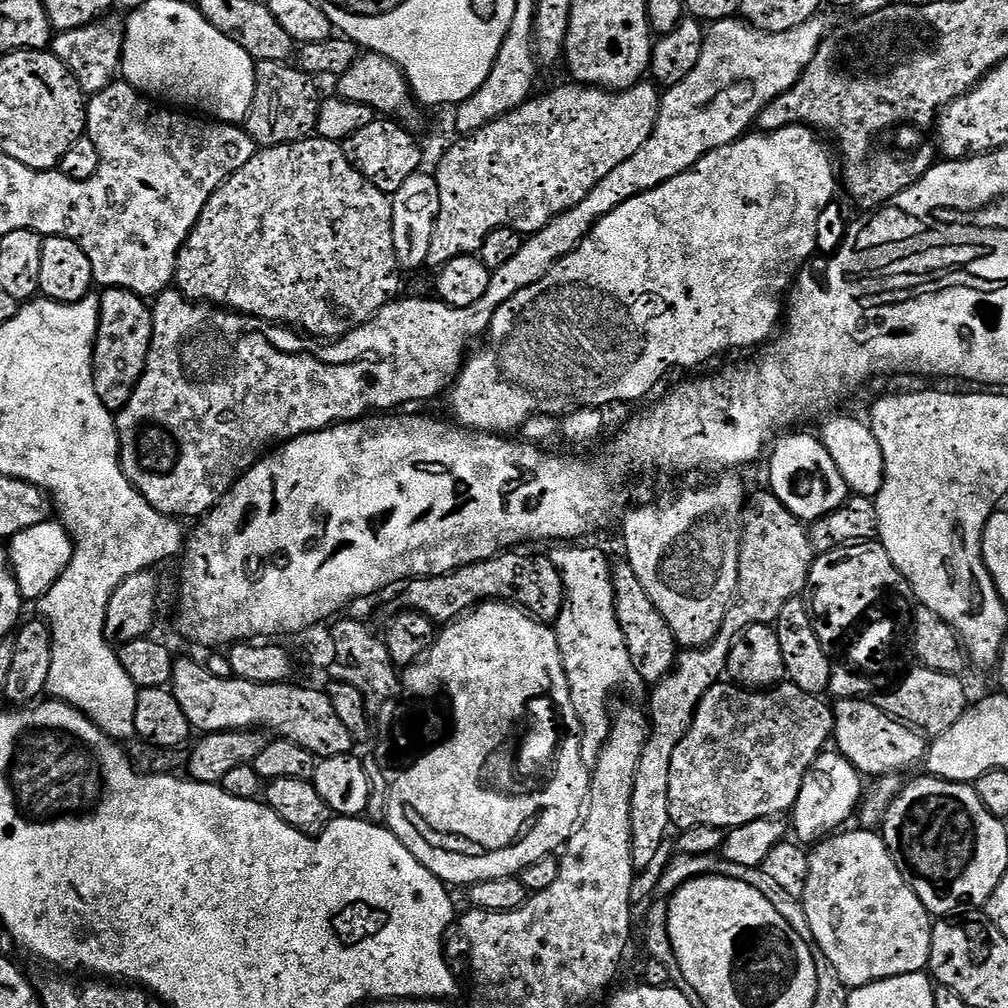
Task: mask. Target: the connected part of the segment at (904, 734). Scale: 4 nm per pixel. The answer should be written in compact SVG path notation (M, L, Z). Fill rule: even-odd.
M861 698L858 700L838 700L834 704L834 744L841 756L845 756L856 769L860 771L861 777L894 776L904 774L907 768L912 768L916 763L923 761L928 754L929 741L925 733L908 727L893 716L887 716L878 705L871 699Z

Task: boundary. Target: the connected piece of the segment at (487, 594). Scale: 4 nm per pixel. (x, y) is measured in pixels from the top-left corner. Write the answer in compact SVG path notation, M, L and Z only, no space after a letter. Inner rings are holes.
M523 551L501 552L499 556L441 576L422 576L407 581L408 593L404 596L403 607L426 614L426 618L438 626L447 626L453 620L459 620L464 613L485 602L515 604L538 620L554 622L564 609L566 599L560 571L547 555L523 556L520 552Z

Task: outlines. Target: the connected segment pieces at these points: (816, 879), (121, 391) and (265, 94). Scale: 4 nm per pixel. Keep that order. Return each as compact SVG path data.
M857 827L857 832L840 830L820 841L808 852L810 874L802 903L807 921L813 930L813 941L822 948L826 958L834 964L838 975L851 990L870 982L894 978L898 974L914 974L928 968L932 945L932 913L922 906L918 894L906 882L902 870L894 862L879 831Z
M105 288L99 298L98 334L92 351L94 390L98 390L102 406L115 414L130 402L144 372L152 341L152 308L145 297L125 288Z
M279 60L278 62L256 61L256 89L254 102L246 121L248 133L260 148L273 148L307 140L315 133L320 117L322 95L316 89L317 81L299 66Z

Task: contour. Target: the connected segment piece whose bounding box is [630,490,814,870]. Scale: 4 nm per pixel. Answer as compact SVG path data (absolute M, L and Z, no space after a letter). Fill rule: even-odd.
M764 490L754 504L755 500L751 505L752 517L747 517L744 533L740 535L740 573L736 595L732 597L732 605L728 607L718 634L704 648L681 651L672 673L651 689L648 741L638 761L638 774L634 774L634 798L630 812L632 857L637 870L650 866L662 842L669 839L668 828L673 827L670 818L670 762L674 762L674 750L678 750L678 742L686 738L702 698L714 685L721 683L727 673L734 642L750 626L775 625L778 614L782 614L782 606L801 595L808 586L814 553L807 527L798 517L790 514L771 491Z

